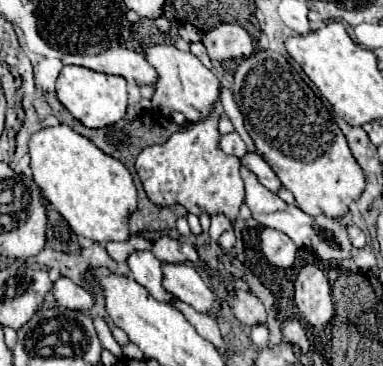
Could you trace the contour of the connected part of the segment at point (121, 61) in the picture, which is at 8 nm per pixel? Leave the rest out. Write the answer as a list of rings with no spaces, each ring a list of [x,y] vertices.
[[[109,48],[97,56],[63,56],[63,64],[77,64],[83,68],[91,68],[95,72],[123,76],[129,86],[155,84],[157,72],[147,60],[129,48]]]

